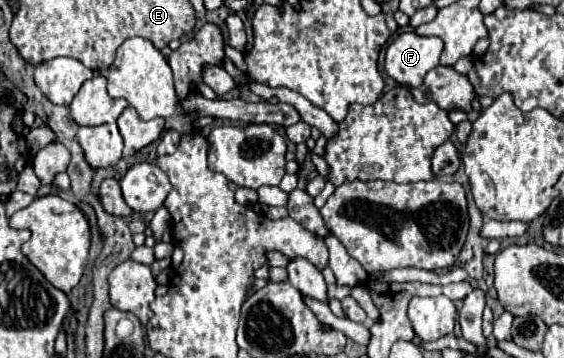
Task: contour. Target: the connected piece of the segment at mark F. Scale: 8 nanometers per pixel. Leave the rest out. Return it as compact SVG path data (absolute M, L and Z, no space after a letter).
M399 33L387 49L385 71L405 87L421 87L427 71L439 65L443 41L417 33Z

